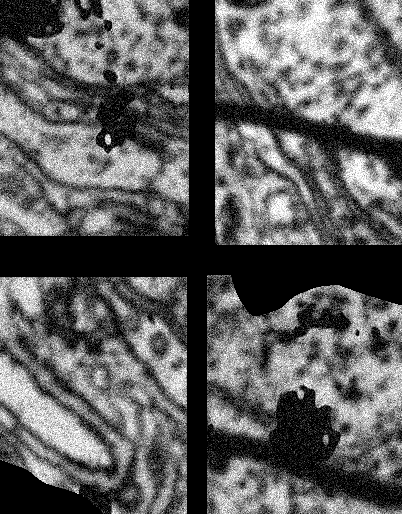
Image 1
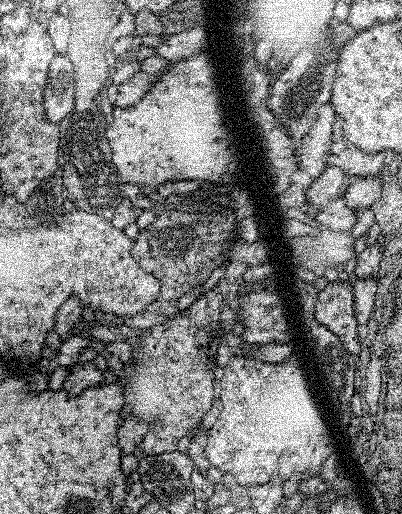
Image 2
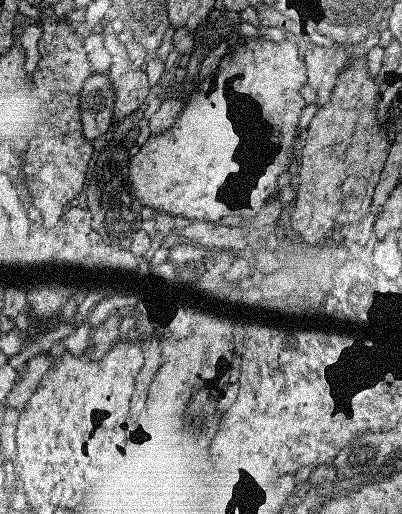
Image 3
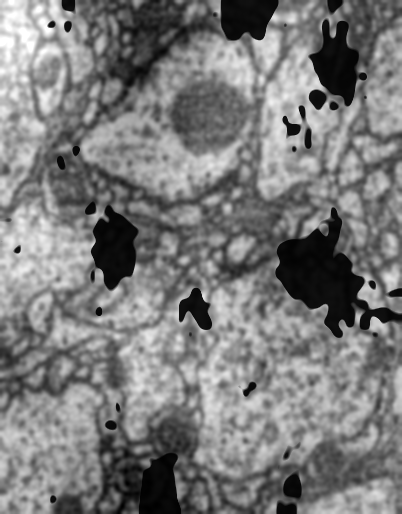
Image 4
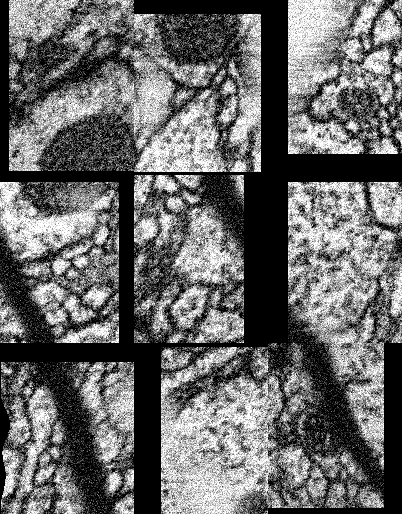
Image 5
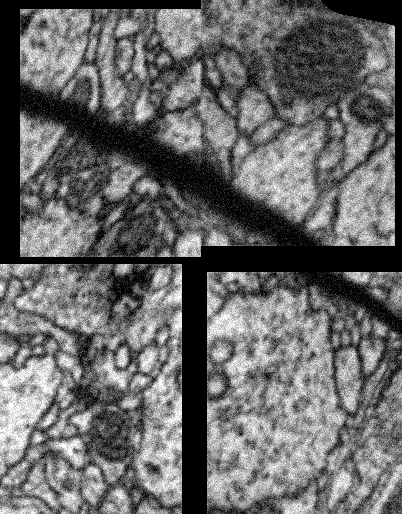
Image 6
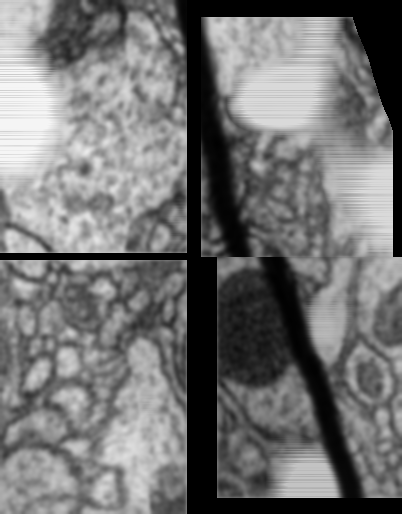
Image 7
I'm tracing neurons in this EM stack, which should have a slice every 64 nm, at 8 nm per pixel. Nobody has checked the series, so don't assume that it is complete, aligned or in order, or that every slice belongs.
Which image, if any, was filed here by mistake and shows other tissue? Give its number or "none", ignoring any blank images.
1

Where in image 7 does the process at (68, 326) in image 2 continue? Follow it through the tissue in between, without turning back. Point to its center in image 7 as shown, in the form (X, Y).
(291, 146)

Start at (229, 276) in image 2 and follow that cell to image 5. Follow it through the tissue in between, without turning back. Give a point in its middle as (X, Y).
(57, 316)

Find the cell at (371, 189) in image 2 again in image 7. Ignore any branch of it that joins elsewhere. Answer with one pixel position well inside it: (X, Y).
(38, 375)

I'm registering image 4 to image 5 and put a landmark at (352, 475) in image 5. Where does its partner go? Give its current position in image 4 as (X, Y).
(214, 469)

